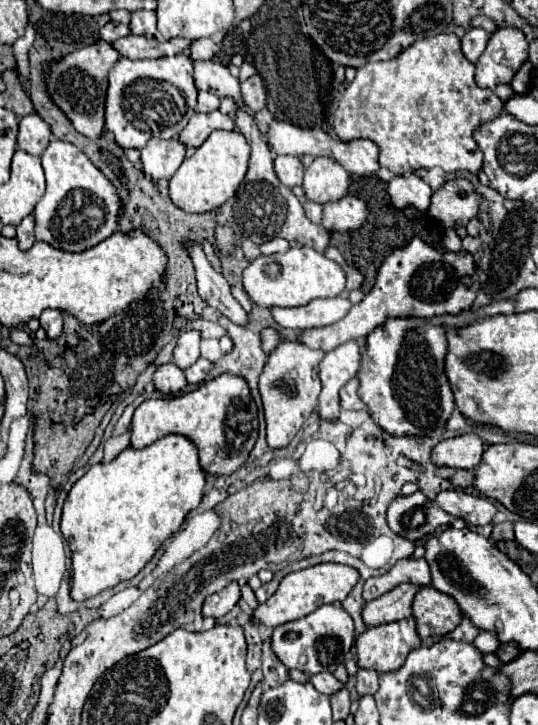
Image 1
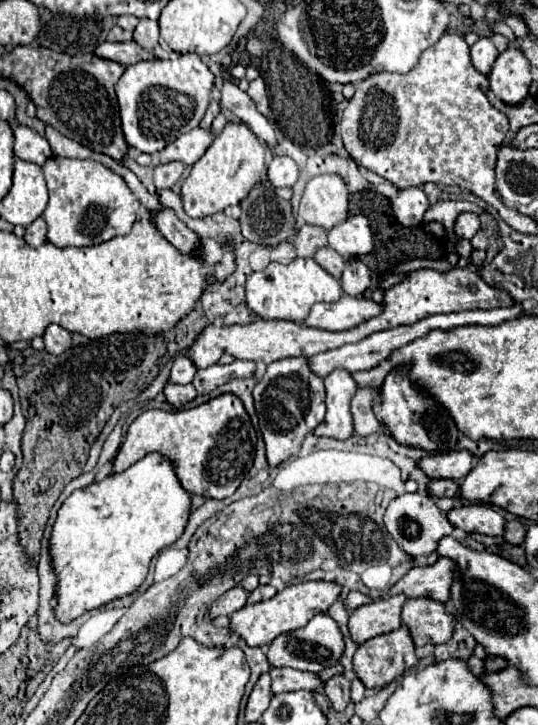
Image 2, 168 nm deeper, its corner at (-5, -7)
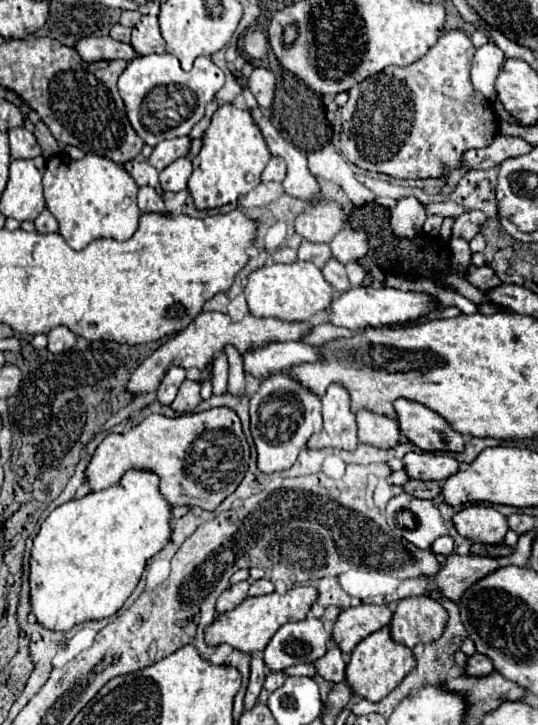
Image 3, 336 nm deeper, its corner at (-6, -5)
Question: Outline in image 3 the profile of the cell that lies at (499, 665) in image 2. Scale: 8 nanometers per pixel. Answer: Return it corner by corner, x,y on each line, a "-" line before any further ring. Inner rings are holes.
474,654
472,658
468,658
466,674
470,674
470,676
488,676
492,670
494,670
494,666
492,666
492,660
488,656

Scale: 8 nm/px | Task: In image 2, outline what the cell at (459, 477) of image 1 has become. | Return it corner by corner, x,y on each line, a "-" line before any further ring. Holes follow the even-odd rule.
429,480
427,494
437,498
453,498
459,490
459,484
453,480

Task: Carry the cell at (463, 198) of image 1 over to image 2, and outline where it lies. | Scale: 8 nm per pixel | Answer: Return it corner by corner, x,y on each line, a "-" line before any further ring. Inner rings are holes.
465,212
465,214
461,214
461,216
457,218
457,222
455,222
455,234
457,234
457,238
467,238
467,240
471,240
477,230
479,230
479,216
477,216
477,214

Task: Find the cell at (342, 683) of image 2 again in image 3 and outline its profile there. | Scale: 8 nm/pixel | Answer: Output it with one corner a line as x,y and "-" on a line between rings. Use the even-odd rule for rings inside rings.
334,646
332,650
328,650
326,656
316,662
316,670
328,682
334,682
334,684
344,682
346,680
346,664
342,660
340,648

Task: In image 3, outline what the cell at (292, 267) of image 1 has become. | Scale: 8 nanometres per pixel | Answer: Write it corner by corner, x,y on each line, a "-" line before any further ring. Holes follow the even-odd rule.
292,262
292,264
270,264
254,270
248,276
244,296
250,306
252,316
278,316
280,320
298,320
308,322
316,312
326,310
334,296
334,288
324,280
322,270
312,262

